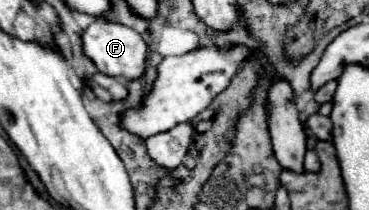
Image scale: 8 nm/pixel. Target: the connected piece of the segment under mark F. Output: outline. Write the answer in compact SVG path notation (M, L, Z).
M97 18L81 36L85 56L95 64L101 74L107 76L123 76L125 80L135 80L145 70L147 58L147 44L143 42L141 34L129 26L107 22L105 18Z

